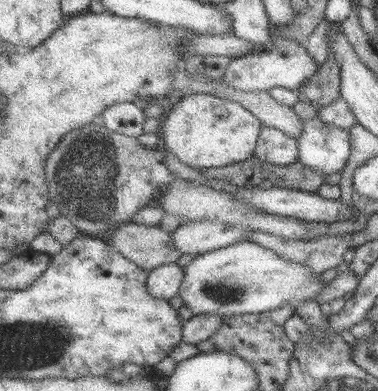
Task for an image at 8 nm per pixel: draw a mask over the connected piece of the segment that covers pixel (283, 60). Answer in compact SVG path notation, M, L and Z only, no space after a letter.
M275 34L280 43L273 45L271 50L261 50L260 53L247 54L232 58L230 64L225 69L224 83L228 87L239 91L268 91L272 87L284 87L289 90L297 91L303 82L315 73L319 67L307 55L303 46L292 39L284 39L280 34Z

